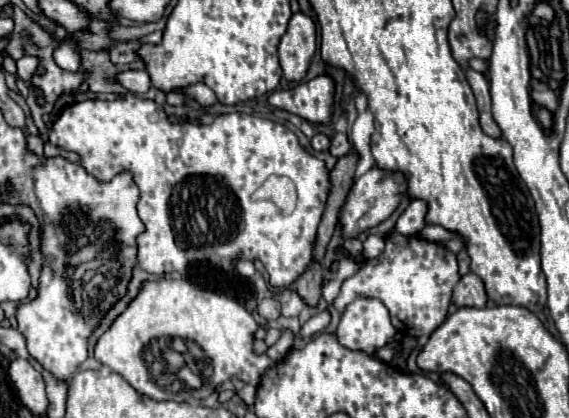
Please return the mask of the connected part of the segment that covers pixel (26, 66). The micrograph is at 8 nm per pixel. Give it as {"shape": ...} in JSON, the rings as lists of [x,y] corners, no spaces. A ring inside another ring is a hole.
{"shape":[[[26,55],[26,57],[18,59],[16,65],[18,65],[18,77],[30,87],[30,79],[32,79],[32,75],[36,73],[36,69],[38,69],[38,65],[40,65],[40,57],[36,57],[36,55]]]}

